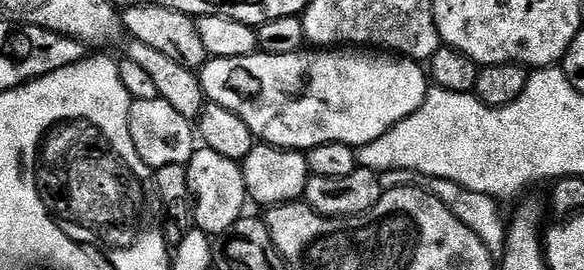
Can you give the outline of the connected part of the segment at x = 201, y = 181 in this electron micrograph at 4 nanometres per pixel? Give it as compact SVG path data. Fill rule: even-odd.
M201 146L194 151L187 167L192 223L210 238L232 233L235 222L242 219L247 205L242 165L231 158L223 158L223 154L215 154L215 150Z

